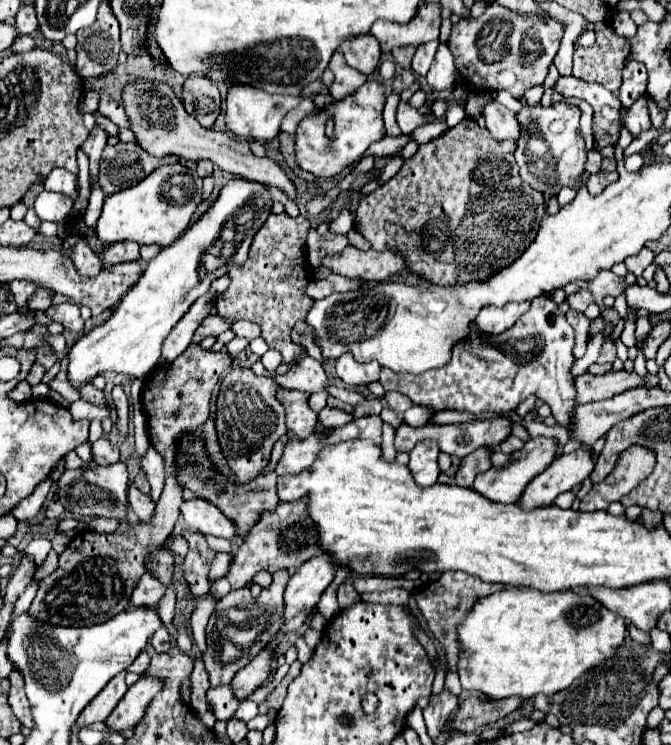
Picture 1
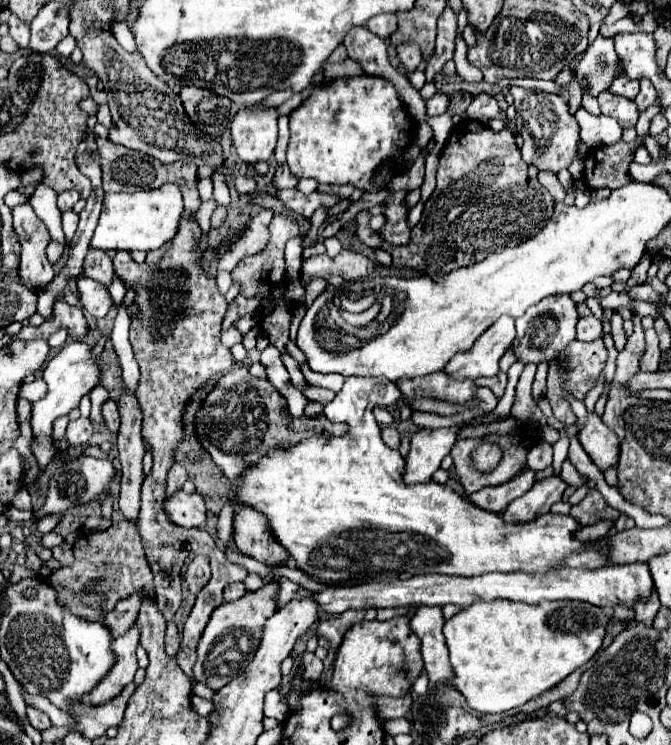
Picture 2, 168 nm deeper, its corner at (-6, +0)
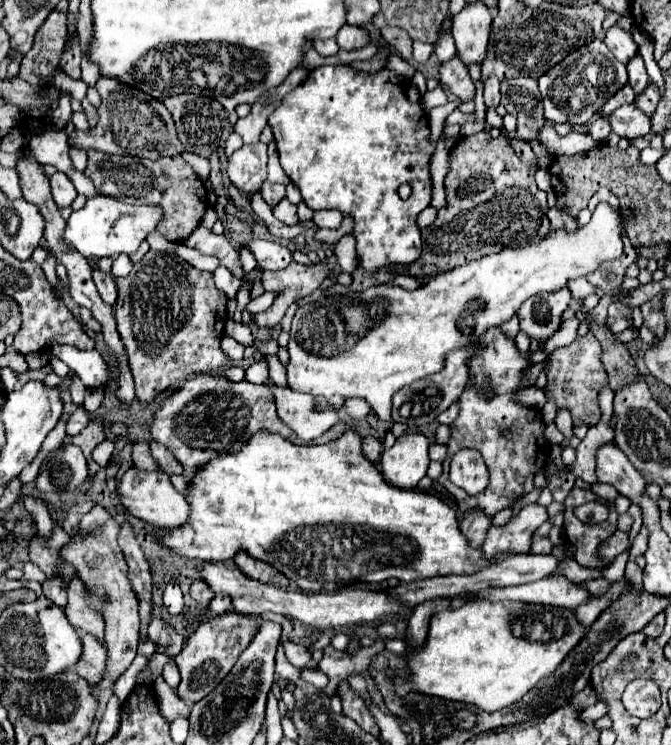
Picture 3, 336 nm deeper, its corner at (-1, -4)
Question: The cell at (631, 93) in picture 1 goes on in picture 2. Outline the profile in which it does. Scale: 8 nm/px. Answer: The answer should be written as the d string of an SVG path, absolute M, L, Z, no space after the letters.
M620 74L612 86L610 86L610 92L612 94L618 94L618 96L626 96L626 98L634 98L638 94L640 86L638 86L638 80L632 80L628 78L626 74Z

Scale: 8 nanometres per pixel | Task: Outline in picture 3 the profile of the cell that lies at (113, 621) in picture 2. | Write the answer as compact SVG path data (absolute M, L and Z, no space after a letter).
M79 632L79 638L83 642L83 654L79 656L79 662L75 664L75 672L89 682L89 686L95 686L99 678L103 678L103 668L107 660L105 648L99 644L97 638L91 634Z

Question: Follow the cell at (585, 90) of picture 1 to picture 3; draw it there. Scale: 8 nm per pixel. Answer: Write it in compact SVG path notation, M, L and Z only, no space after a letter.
M625 104L617 108L607 120L613 126L613 132L627 140L635 140L641 136L651 134L651 120L647 114L643 114L635 104Z

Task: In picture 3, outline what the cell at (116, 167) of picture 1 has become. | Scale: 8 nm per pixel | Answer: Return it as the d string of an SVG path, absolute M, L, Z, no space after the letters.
M99 150L87 152L89 162L85 174L93 180L95 188L101 194L117 198L127 204L147 204L163 208L163 218L159 222L159 232L171 242L185 242L189 234L199 226L205 210L207 210L207 190L203 180L193 172L193 168L181 158L159 158L159 160L143 160L131 156L107 156Z

